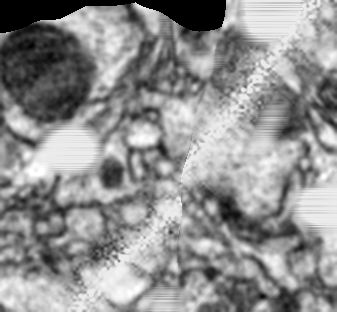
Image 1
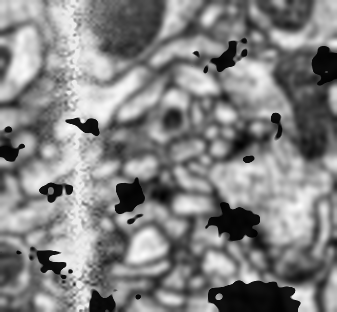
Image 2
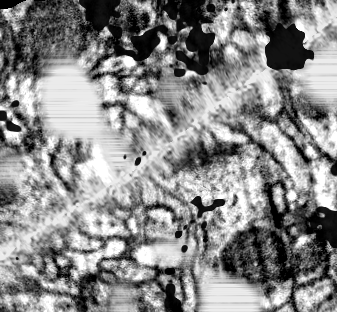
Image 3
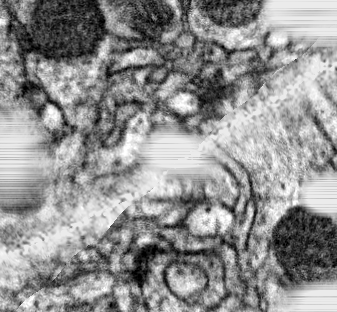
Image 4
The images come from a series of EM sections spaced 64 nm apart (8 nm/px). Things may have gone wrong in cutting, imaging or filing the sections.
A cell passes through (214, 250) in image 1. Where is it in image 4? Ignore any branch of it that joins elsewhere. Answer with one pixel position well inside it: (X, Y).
(208, 217)

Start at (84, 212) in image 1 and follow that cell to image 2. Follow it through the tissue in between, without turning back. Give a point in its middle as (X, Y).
(143, 167)

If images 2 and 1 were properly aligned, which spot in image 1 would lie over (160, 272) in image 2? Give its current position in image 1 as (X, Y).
(140, 309)

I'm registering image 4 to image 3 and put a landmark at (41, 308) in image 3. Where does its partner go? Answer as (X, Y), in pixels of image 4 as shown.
(99, 292)

